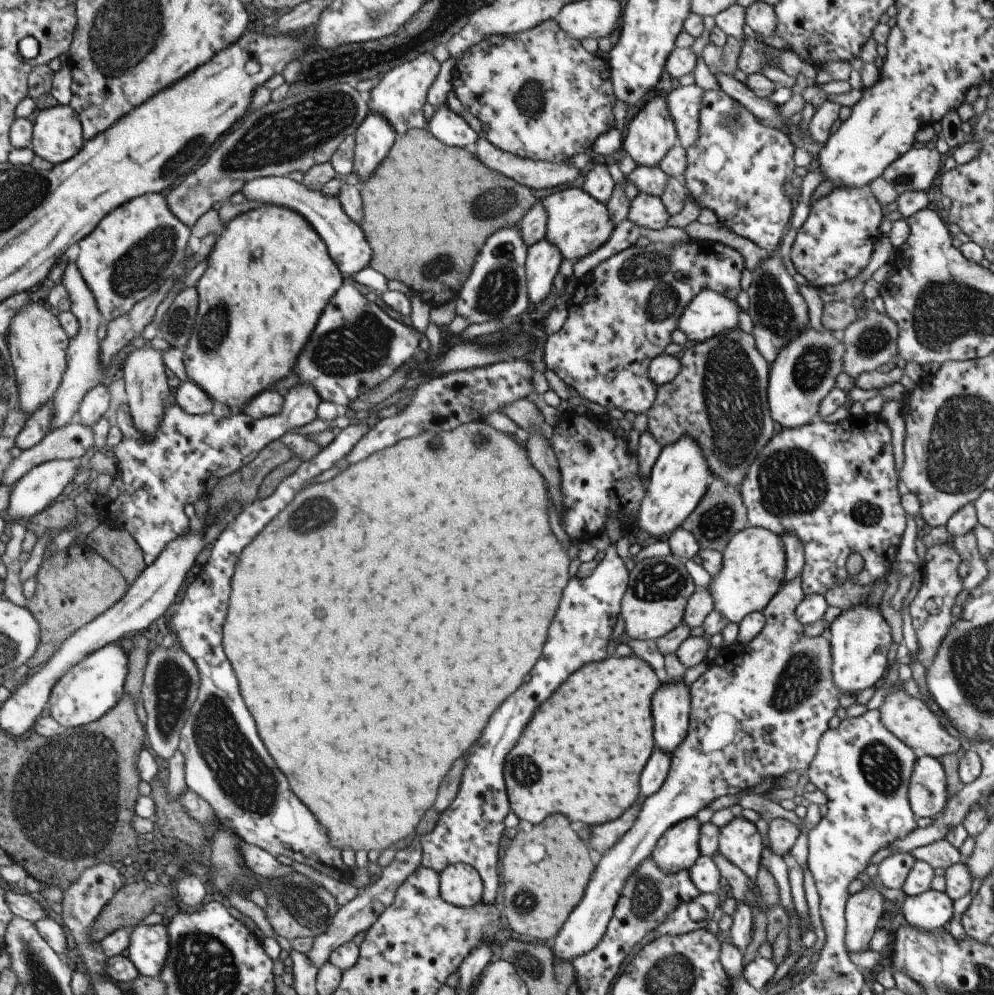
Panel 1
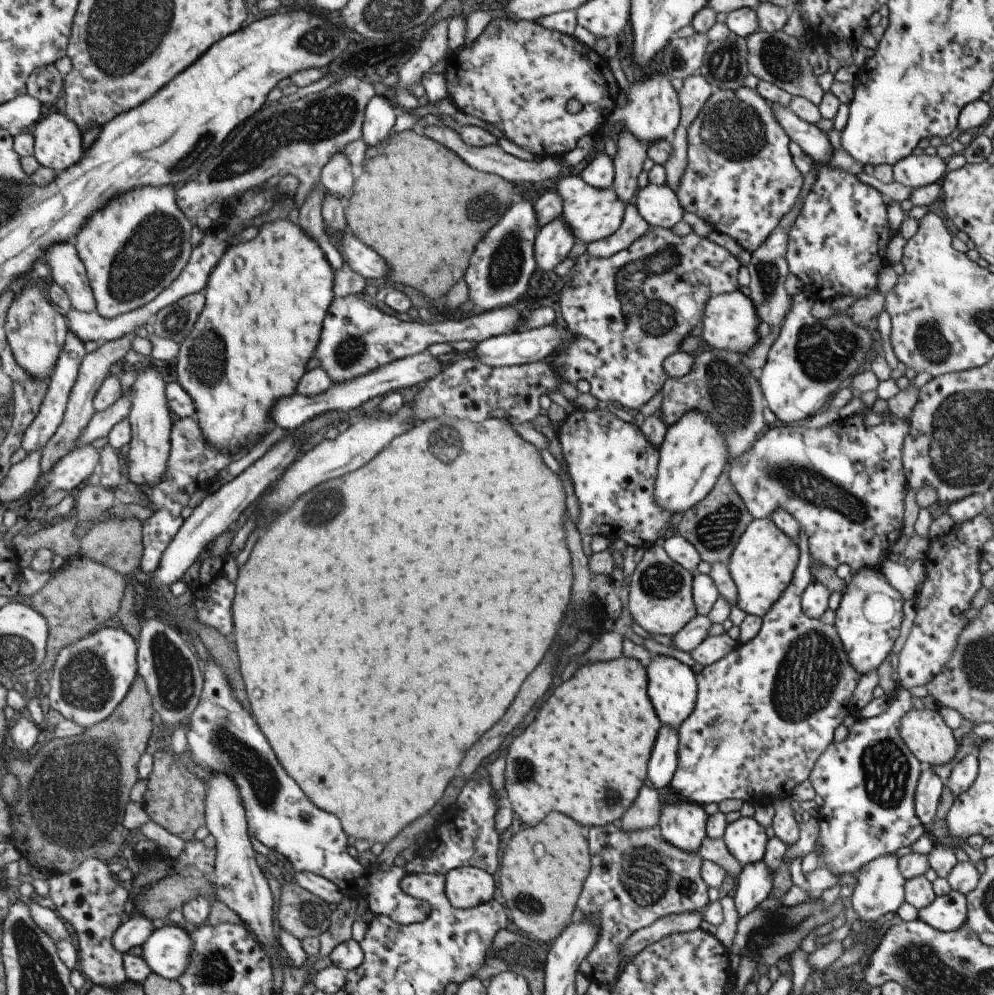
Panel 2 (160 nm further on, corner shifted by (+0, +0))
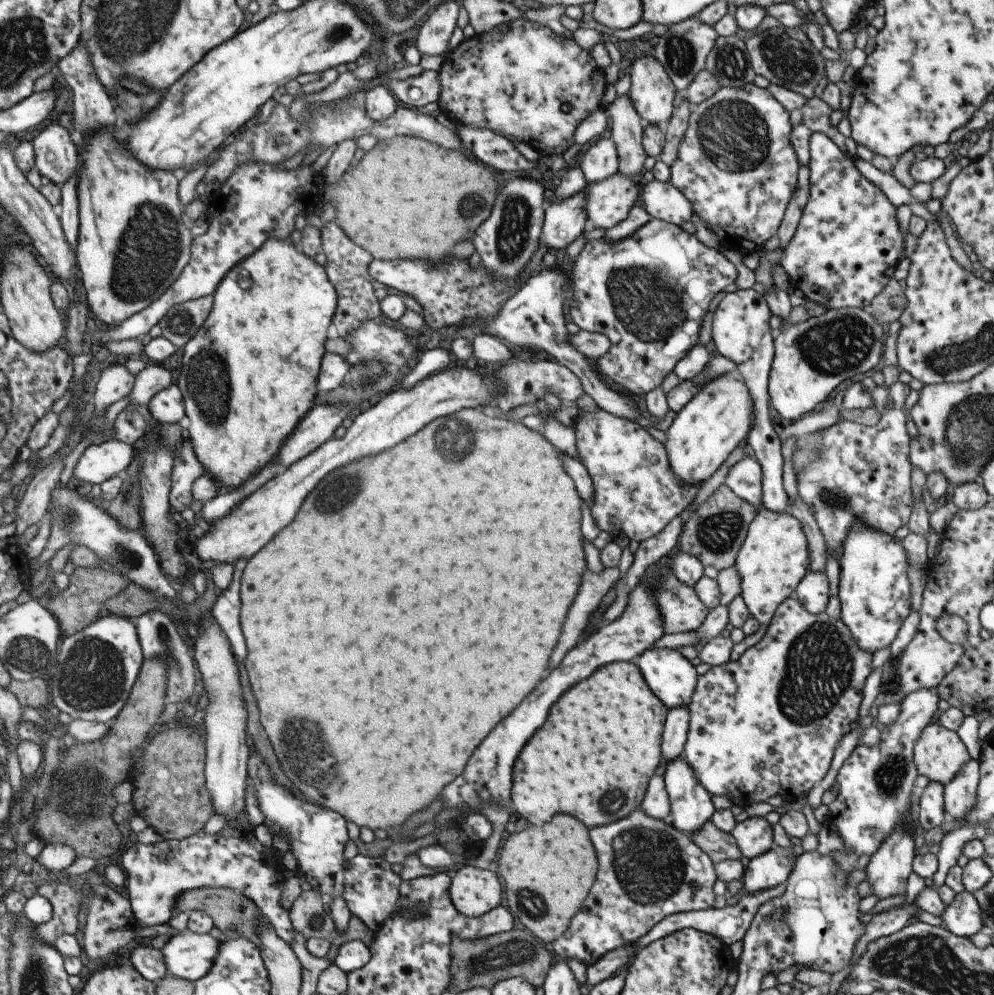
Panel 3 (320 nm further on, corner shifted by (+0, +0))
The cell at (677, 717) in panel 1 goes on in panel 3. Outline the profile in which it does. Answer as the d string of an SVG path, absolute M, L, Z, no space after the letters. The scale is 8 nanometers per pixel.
M649 647L634 658L634 663L643 680L647 683L649 690L659 700L662 700L668 710L675 708L675 706L689 704L698 675L695 673L695 667L677 649Z

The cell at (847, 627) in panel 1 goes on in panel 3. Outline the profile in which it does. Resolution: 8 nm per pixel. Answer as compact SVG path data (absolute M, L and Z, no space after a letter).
M855 521L842 542L837 592L840 619L855 644L871 656L879 648L893 642L903 619L910 612L907 556L901 541Z

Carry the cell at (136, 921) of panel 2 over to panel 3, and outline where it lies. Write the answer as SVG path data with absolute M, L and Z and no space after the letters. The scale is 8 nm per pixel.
M199 831L182 839L162 839L153 844L132 844L121 856L124 886L136 926L152 927L167 923L176 914L176 900L188 890L225 887L244 894L260 909L273 932L287 944L293 936L288 911L279 905L284 877L273 864L267 864L265 852L277 851L261 845L255 837L209 835Z

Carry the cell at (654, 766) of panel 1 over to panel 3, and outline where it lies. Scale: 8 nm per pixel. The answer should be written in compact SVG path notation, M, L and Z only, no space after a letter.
M688 705L675 706L668 710L663 723L662 743L660 744L662 758L666 763L682 754L689 717Z

